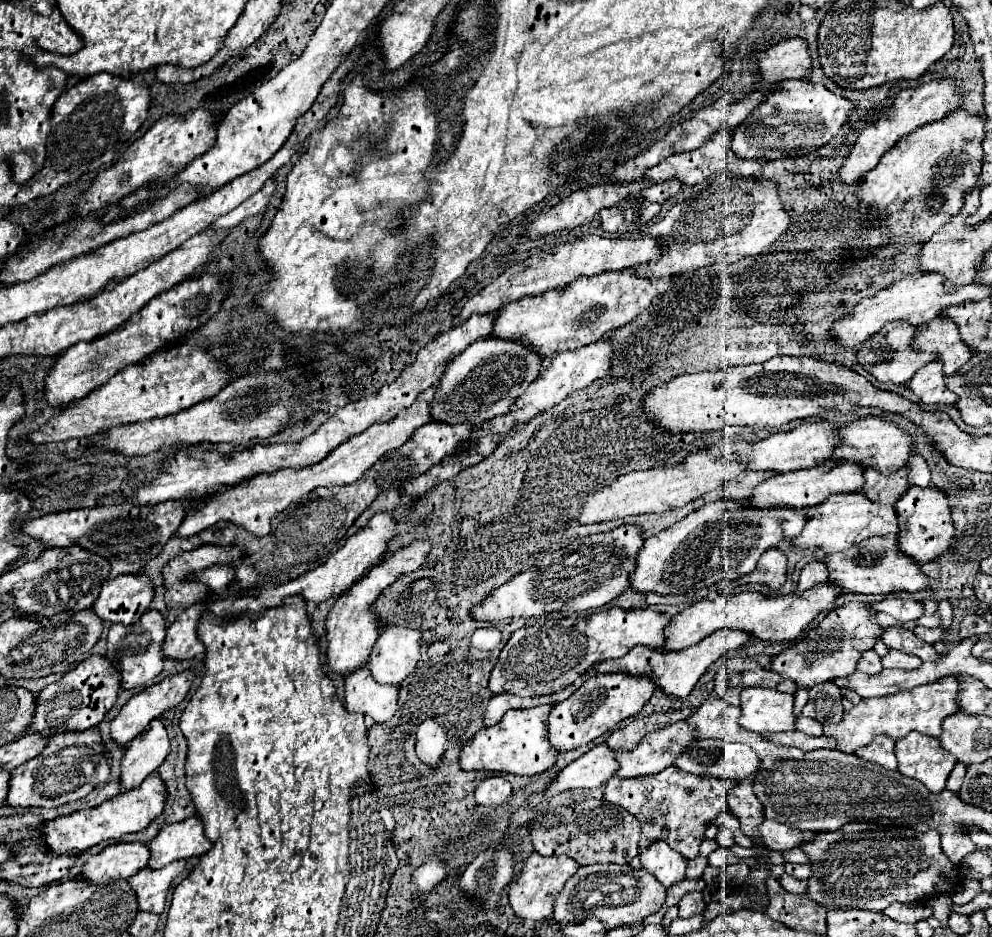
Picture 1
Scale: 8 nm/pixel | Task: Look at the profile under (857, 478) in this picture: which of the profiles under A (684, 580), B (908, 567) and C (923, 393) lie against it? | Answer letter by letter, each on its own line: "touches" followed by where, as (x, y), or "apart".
A: touches (775, 507)
B: apart
C: apart

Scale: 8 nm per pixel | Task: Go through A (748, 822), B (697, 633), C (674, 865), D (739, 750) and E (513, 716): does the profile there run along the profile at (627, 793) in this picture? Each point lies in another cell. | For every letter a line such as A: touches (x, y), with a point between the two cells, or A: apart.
A: touches (728, 795)
B: apart
C: touches (669, 846)
D: touches (701, 775)
E: apart

